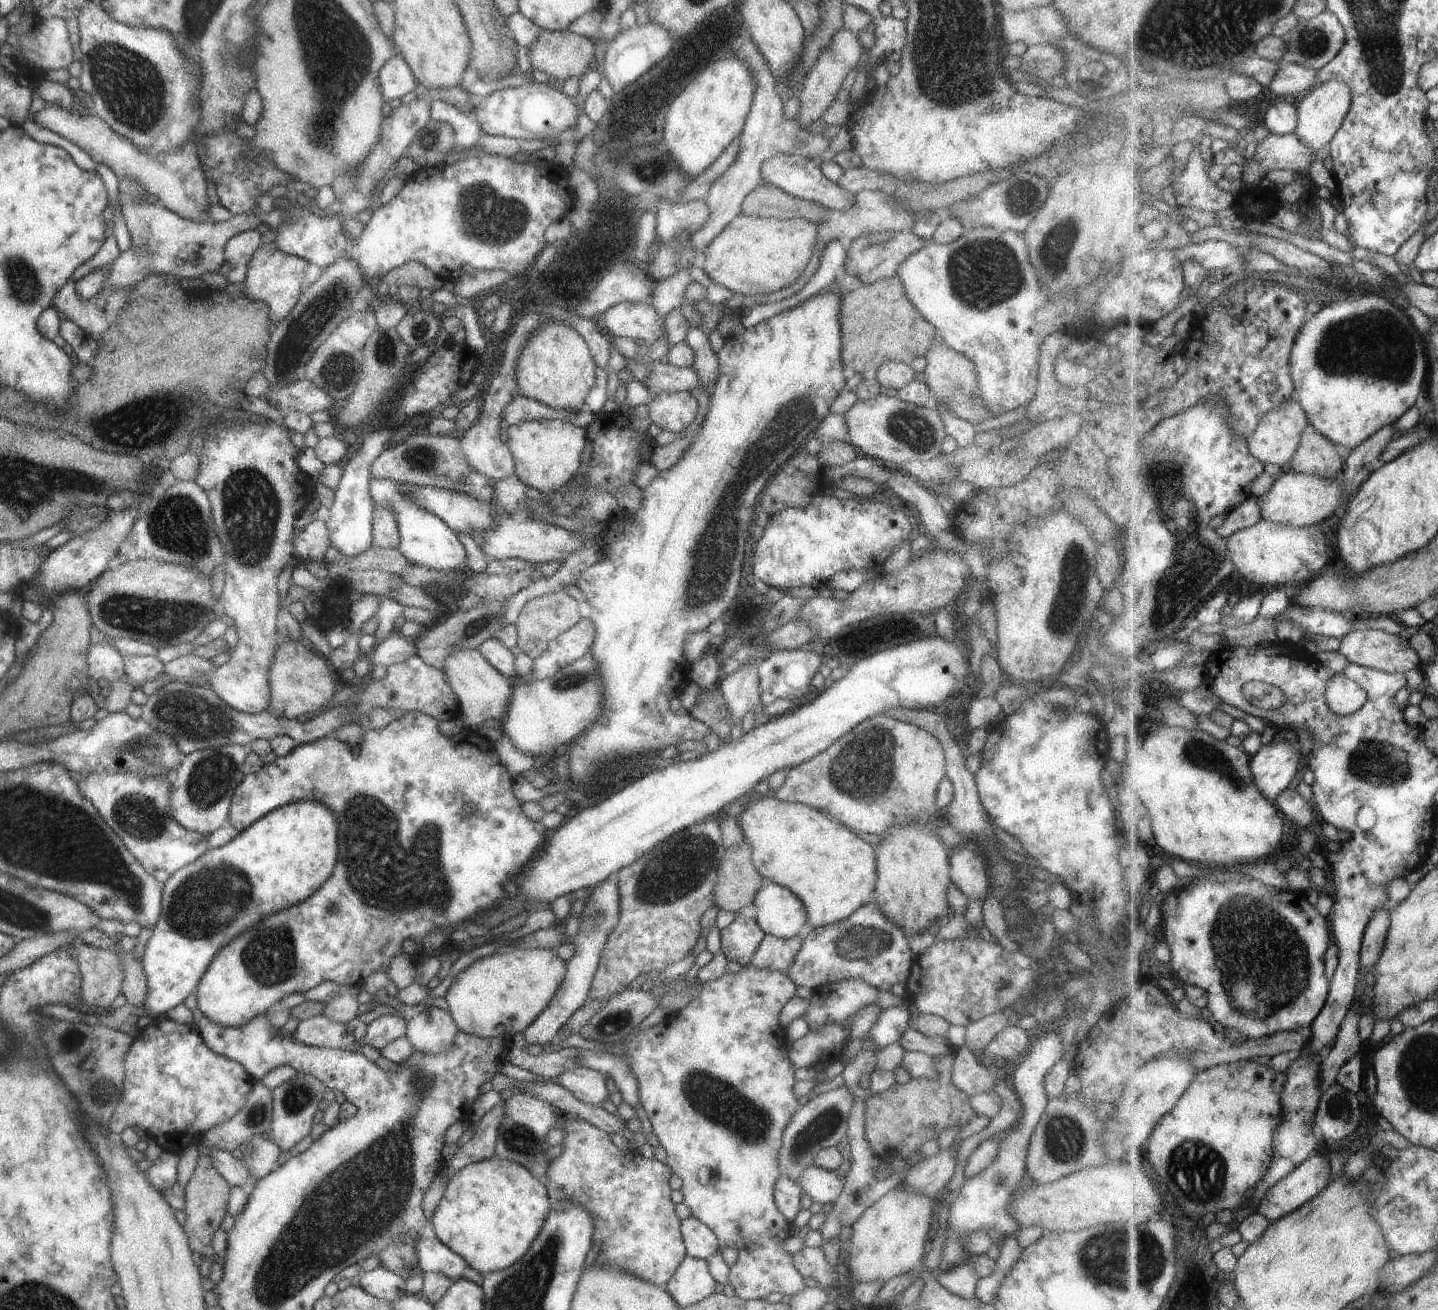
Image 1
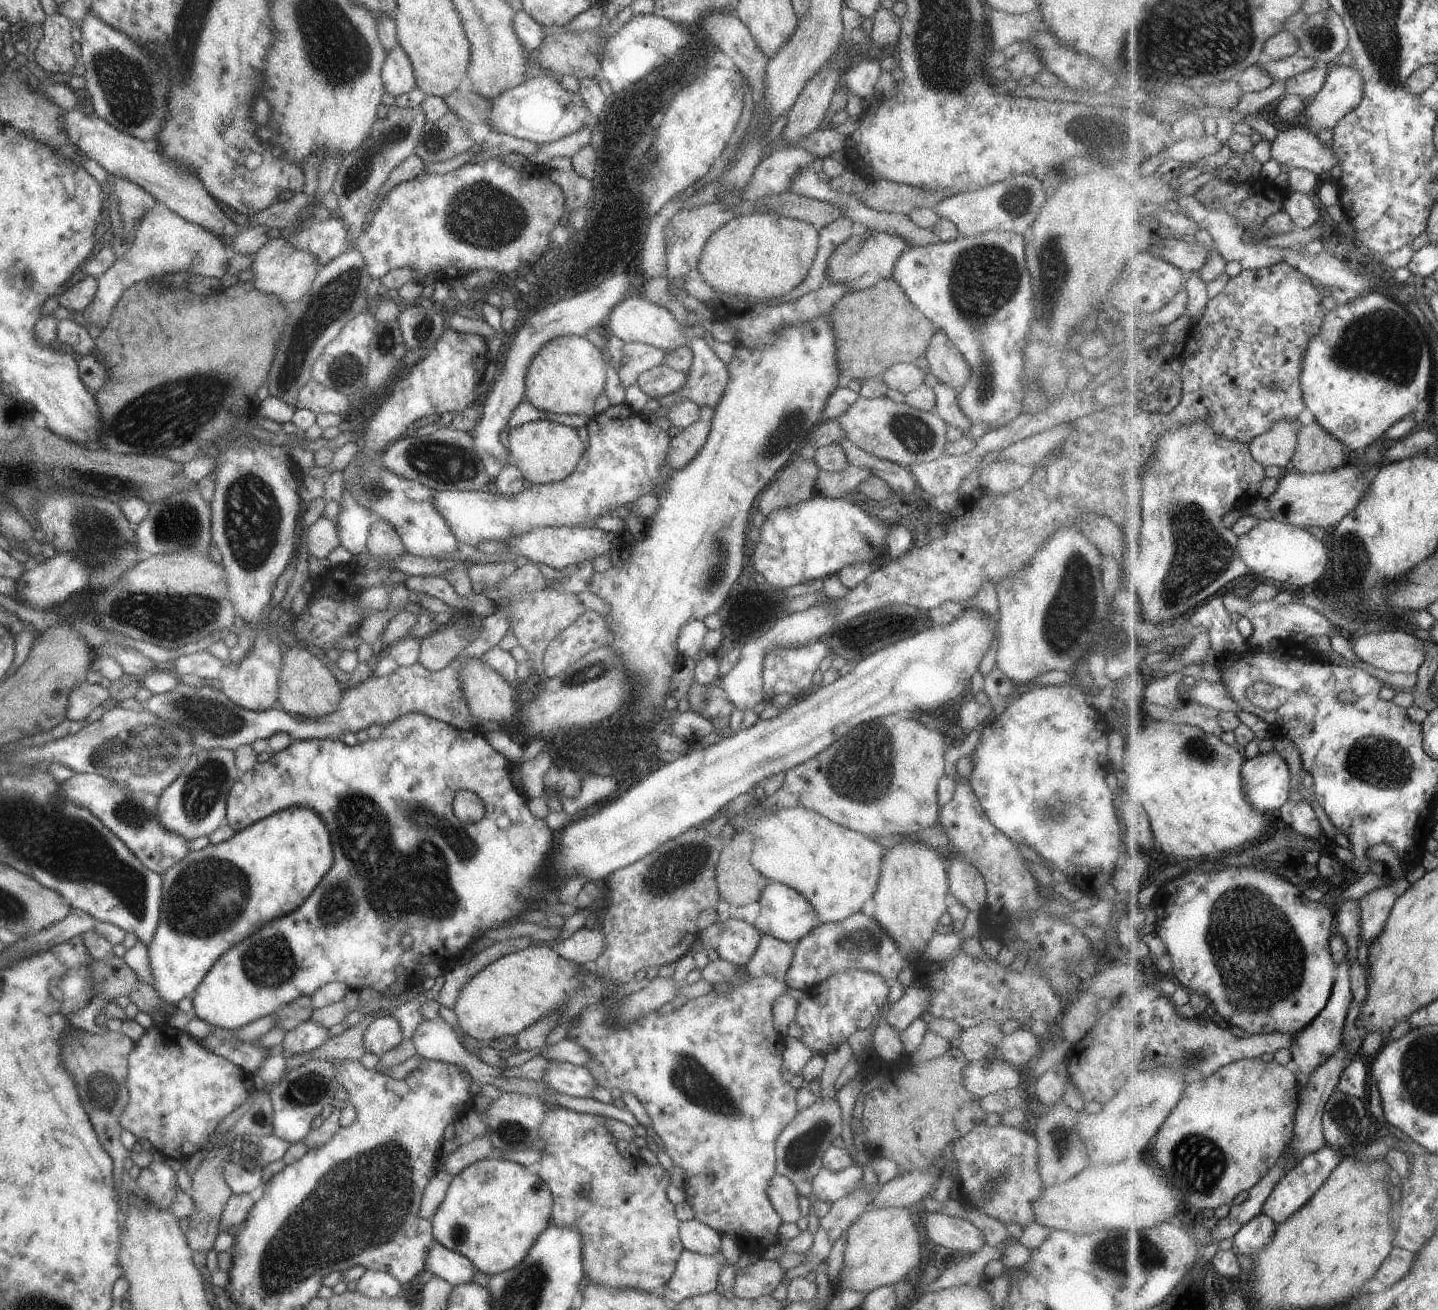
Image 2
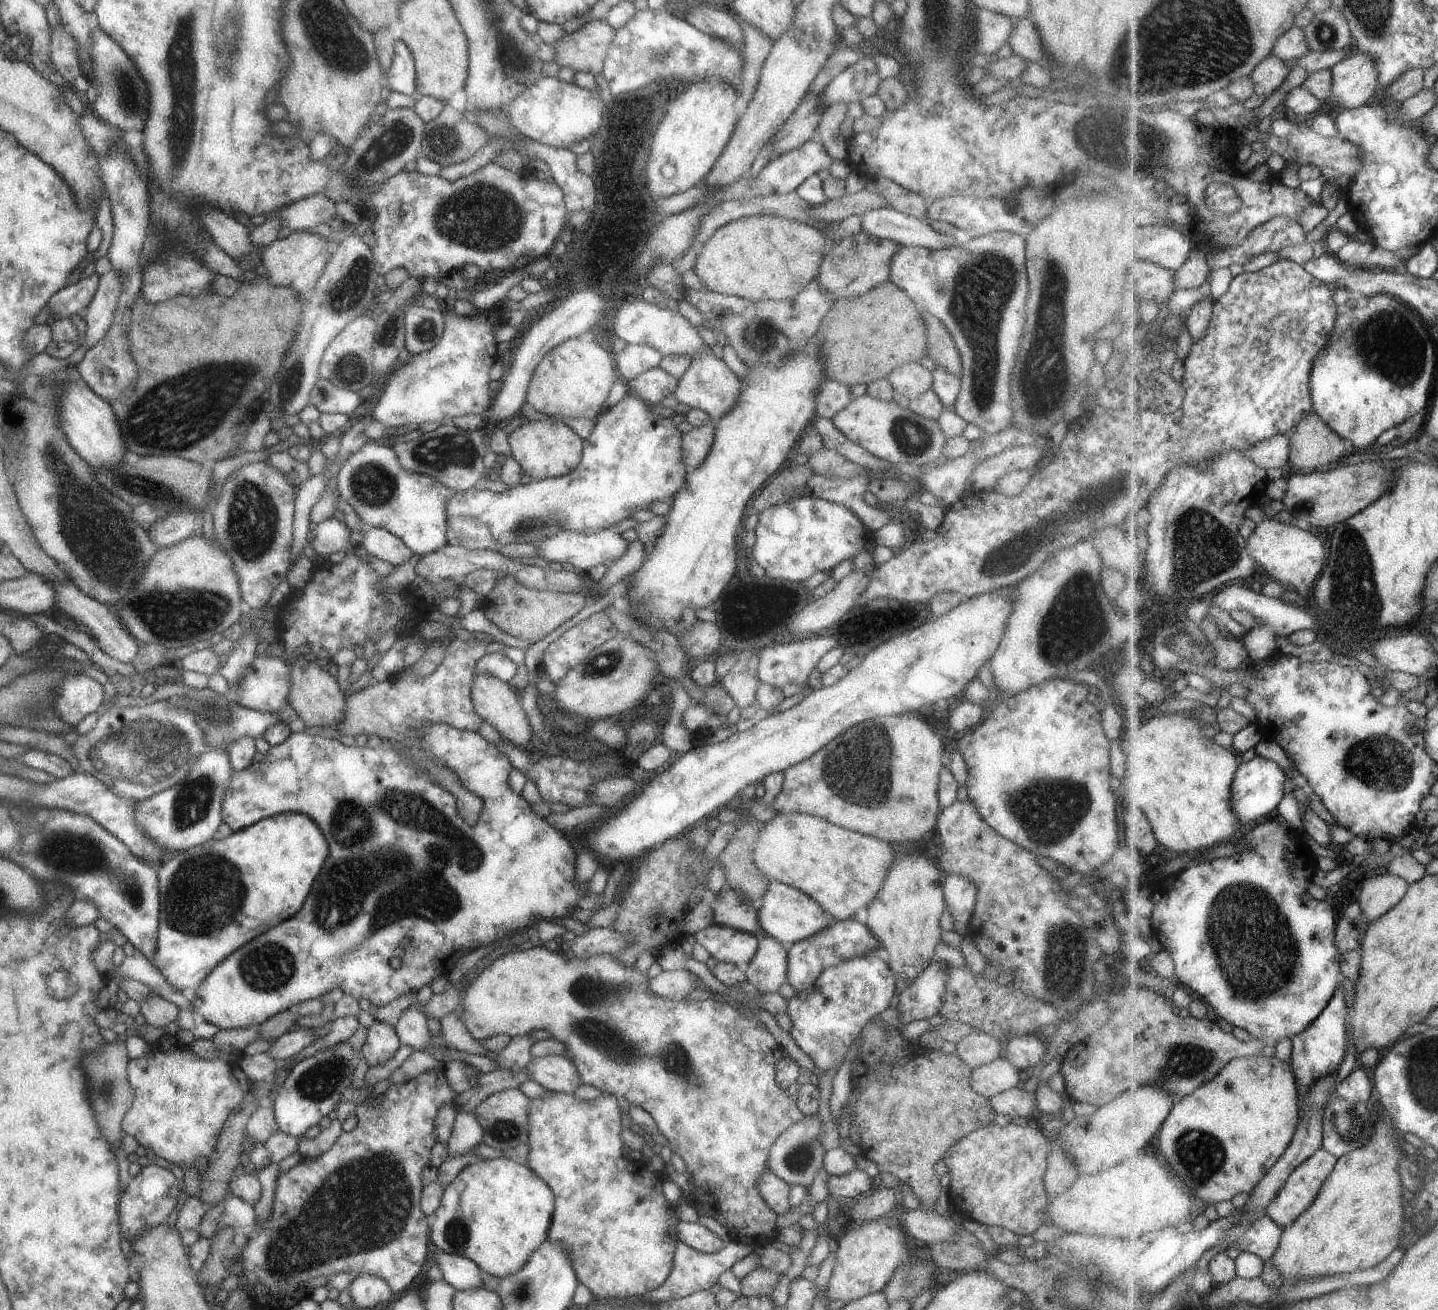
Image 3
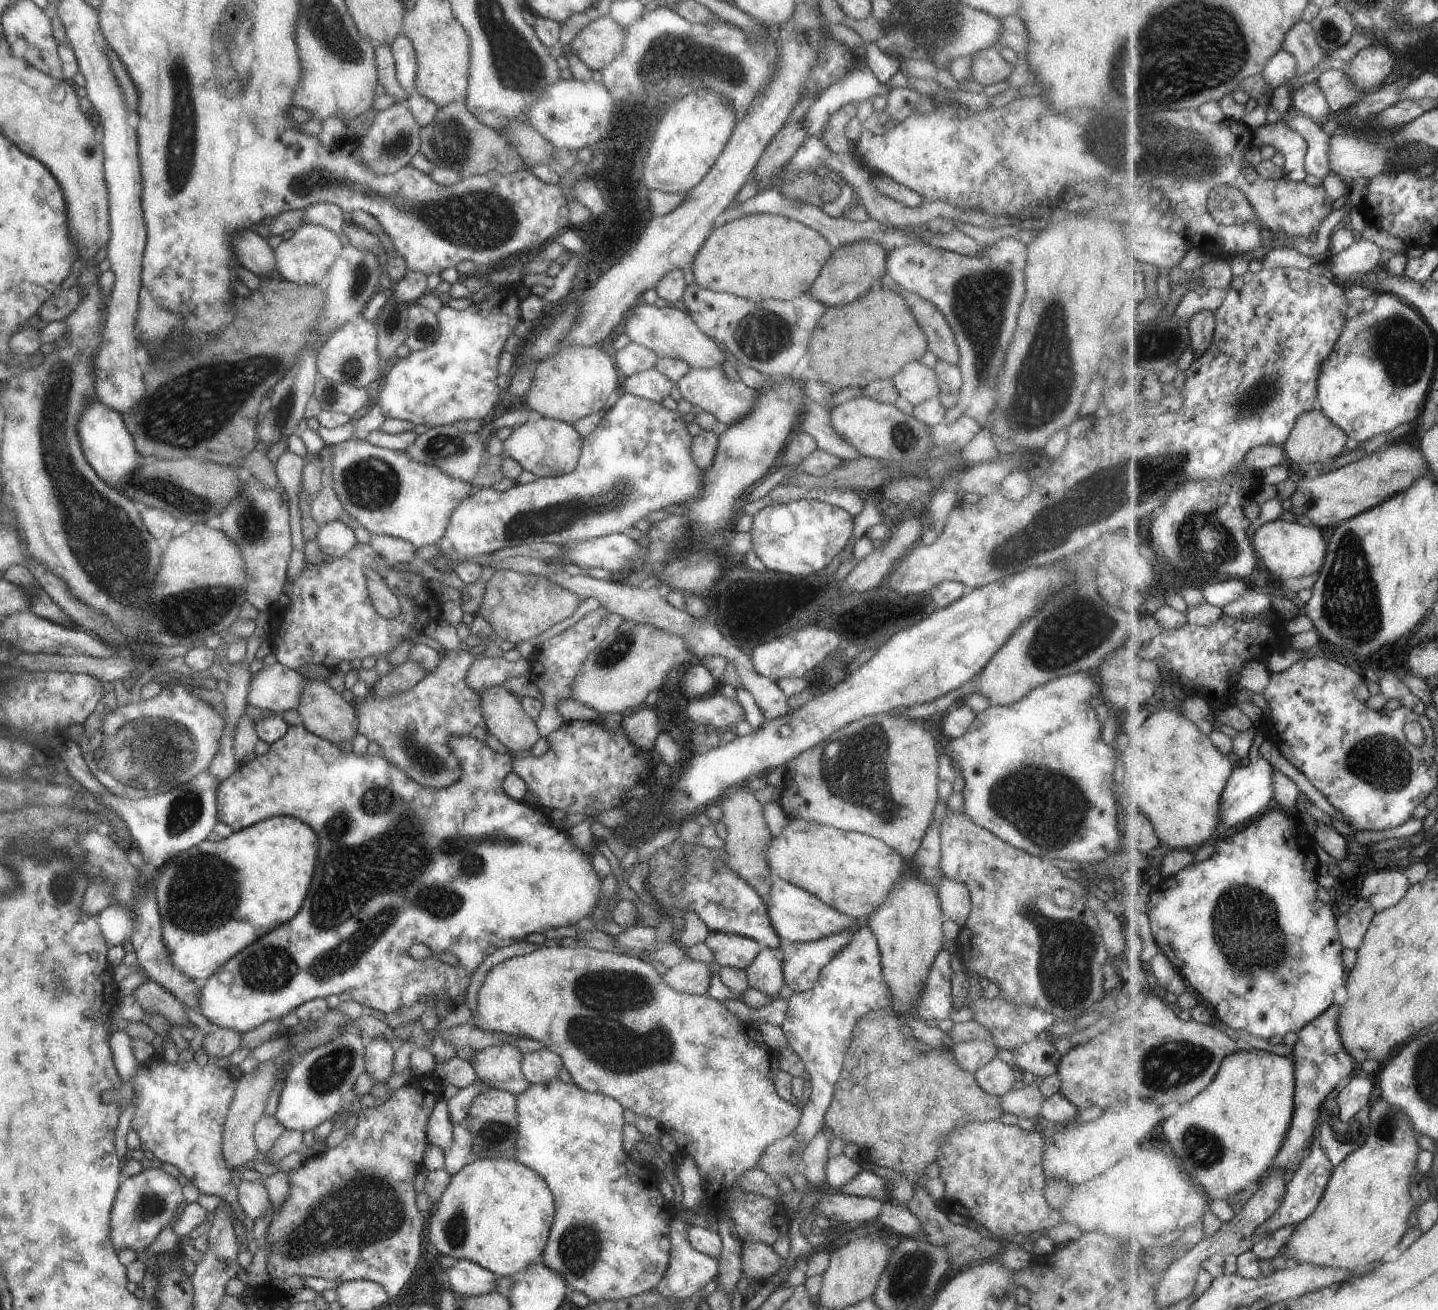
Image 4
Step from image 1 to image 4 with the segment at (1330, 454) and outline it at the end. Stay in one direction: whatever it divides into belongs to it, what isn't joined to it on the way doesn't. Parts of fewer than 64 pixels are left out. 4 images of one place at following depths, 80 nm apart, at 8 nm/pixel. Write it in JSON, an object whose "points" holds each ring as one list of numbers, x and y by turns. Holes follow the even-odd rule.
{"points":[[1319,408,1297,419,1284,451,1296,465,1318,464,1345,454,1347,440,1348,434]]}

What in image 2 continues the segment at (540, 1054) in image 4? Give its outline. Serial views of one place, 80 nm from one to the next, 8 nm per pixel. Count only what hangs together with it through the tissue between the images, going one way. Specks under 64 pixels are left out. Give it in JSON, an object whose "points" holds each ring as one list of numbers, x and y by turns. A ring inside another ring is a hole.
{"points":[[557,1060,547,1064,541,1079,551,1090,576,1098,591,1098,592,1090,598,1086,585,1066]]}

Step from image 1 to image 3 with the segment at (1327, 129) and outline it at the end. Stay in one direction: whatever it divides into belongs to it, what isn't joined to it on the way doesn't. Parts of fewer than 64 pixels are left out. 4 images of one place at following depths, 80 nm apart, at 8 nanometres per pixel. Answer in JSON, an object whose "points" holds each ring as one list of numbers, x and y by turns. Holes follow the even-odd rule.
{"points":[[1355,54,1333,69,1333,100,1331,100,1331,111,1341,113,1351,112,1369,104,1373,99,1375,90,1379,88,1379,70,1375,66,1375,60,1369,56]]}

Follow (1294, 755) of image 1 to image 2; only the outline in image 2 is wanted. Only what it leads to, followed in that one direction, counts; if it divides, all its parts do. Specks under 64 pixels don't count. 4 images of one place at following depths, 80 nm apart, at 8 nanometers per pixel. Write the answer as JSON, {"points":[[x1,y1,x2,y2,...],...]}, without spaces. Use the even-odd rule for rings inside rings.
{"points":[[1276,750,1247,759,1243,775,1245,796,1257,812,1275,812,1289,800,1291,770]]}

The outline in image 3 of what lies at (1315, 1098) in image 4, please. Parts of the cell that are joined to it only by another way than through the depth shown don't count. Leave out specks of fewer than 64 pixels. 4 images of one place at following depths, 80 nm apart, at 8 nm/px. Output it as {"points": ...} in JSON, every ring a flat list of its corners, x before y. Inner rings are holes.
{"points":[[1343,987,1337,988,1336,996,1325,1011,1301,1035,1292,1039,1292,1055,1289,1064,1296,1074,1297,1088,1300,1089,1300,1118,1303,1118,1305,1100,1309,1099,1309,1092,1317,1088,1317,1084,1329,1080,1333,1072,1339,1072,1345,1056,1347,1056,1347,1014,1351,1010,1345,1004]]}

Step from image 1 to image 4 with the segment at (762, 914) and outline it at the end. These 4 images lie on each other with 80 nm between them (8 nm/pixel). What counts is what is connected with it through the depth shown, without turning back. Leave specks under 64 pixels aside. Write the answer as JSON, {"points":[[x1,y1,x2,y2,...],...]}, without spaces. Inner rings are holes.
{"points":[[775,879,767,894,761,896,765,914,775,936,787,943,810,942,841,930,857,930,858,923,849,916,841,916,837,910,825,906,799,887,792,886,783,880]]}

